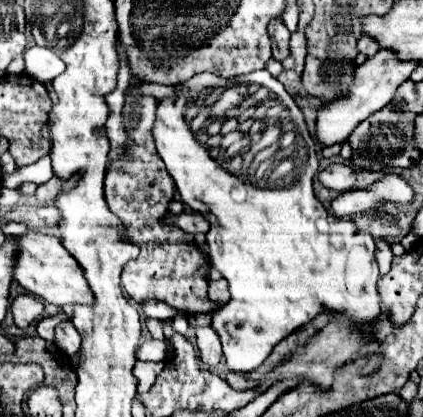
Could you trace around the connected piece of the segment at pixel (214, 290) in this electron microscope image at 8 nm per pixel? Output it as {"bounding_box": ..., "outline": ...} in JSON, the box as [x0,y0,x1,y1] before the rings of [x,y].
{"bounding_box":[209,279,229,305],"outline":[[[225,279],[209,283],[209,299],[213,299],[217,305],[225,305],[229,301],[229,285]]]}

